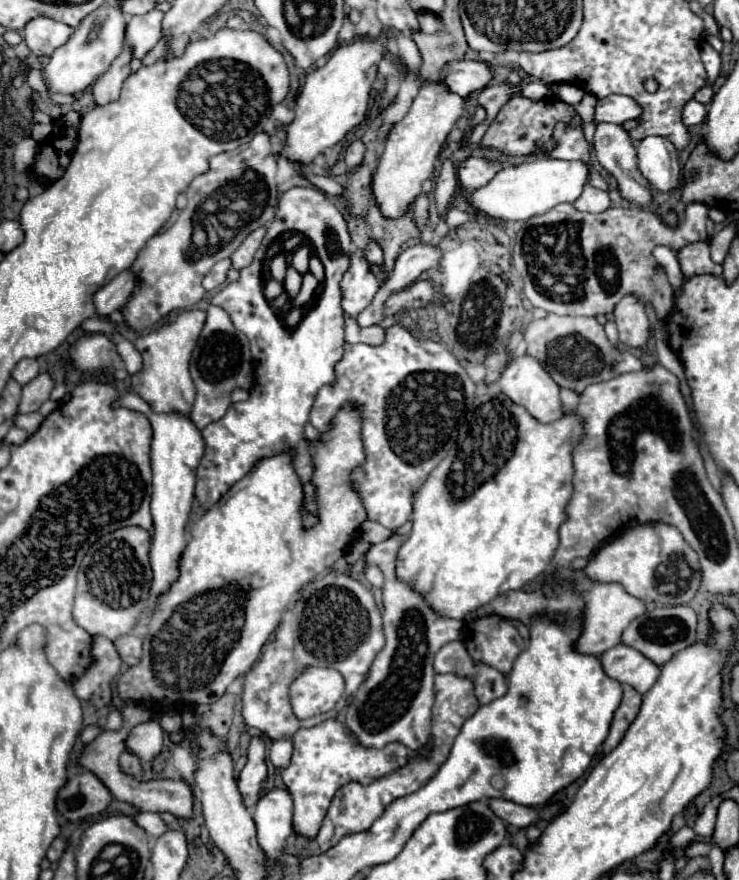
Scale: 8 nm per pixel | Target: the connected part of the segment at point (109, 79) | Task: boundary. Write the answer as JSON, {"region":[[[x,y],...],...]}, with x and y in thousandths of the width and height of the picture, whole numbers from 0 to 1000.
{"region":[[[176,55],[165,57],[165,61],[152,70],[152,75],[146,77],[143,84],[138,84],[127,98],[124,98],[124,109],[127,109],[127,118],[130,120],[143,120],[149,116],[160,114],[162,100],[168,95],[168,89],[176,84]]]}

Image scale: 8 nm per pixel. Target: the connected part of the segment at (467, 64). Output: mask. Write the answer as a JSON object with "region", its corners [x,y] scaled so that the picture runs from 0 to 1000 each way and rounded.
{"region":[[[644,68],[609,70],[609,75],[595,86],[595,91],[606,98],[606,102],[625,111],[633,111],[644,102],[655,100],[663,89],[666,89],[666,84],[663,84],[660,73],[644,70]]]}

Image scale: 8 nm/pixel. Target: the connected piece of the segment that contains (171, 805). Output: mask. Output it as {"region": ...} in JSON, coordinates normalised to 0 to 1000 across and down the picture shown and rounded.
{"region":[[[171,795],[162,802],[162,809],[165,809],[165,825],[160,830],[138,830],[127,839],[127,843],[122,843],[119,848],[111,850],[111,855],[106,859],[106,868],[111,873],[122,875],[124,880],[130,880],[157,909],[179,914],[187,923],[217,923],[217,925],[230,923],[230,925],[235,925],[241,930],[260,930],[263,927],[263,923],[260,923],[263,905],[260,905],[257,893],[249,886],[203,886],[203,889],[192,889],[192,886],[187,886],[187,884],[181,884],[181,882],[162,875],[160,861],[162,861],[162,857],[165,857],[165,852],[171,848],[168,843],[171,843],[176,830],[206,816],[200,802],[179,798],[179,795]]]}

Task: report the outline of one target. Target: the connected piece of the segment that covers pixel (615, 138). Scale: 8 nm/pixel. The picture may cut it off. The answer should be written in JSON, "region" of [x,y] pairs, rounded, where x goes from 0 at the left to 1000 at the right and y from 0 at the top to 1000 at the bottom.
{"region":[[[809,141],[804,152],[804,173],[809,184],[836,205],[842,225],[866,234],[880,230],[880,209],[863,193],[861,168],[842,143]]]}

